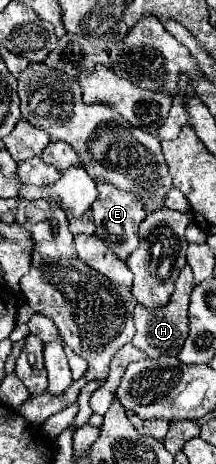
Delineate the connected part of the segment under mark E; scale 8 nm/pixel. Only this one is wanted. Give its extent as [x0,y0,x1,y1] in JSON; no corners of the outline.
[91,182,147,260]

